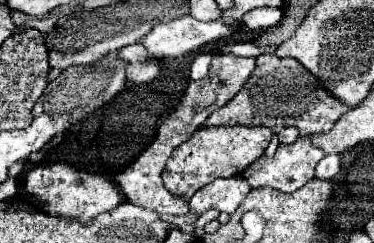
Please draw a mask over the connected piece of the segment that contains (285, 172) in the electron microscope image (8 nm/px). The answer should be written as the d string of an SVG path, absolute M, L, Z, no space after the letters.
M310 135L306 137L298 137L296 143L292 145L278 145L278 151L274 157L260 157L258 161L254 161L244 173L242 177L246 177L246 181L250 183L252 189L258 189L258 187L272 187L272 189L278 189L278 191L284 191L284 193L294 193L296 189L300 189L302 185L306 185L306 181L314 179L314 169L318 165L318 161L324 157L326 153L318 147L312 145L310 141Z

